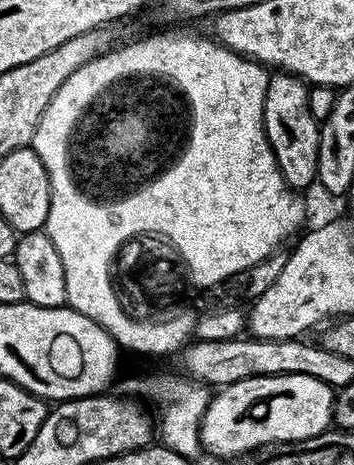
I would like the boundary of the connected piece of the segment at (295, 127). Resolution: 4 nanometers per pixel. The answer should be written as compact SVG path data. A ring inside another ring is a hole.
M272 74L264 95L264 133L272 147L280 177L293 190L304 190L300 188L317 183L320 124L308 105L309 91L307 83L293 82L284 74Z

